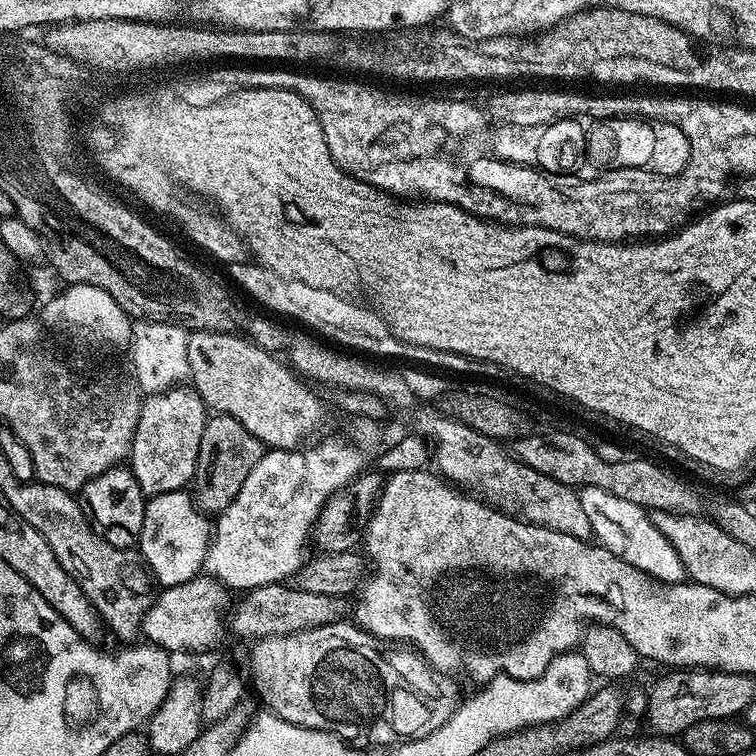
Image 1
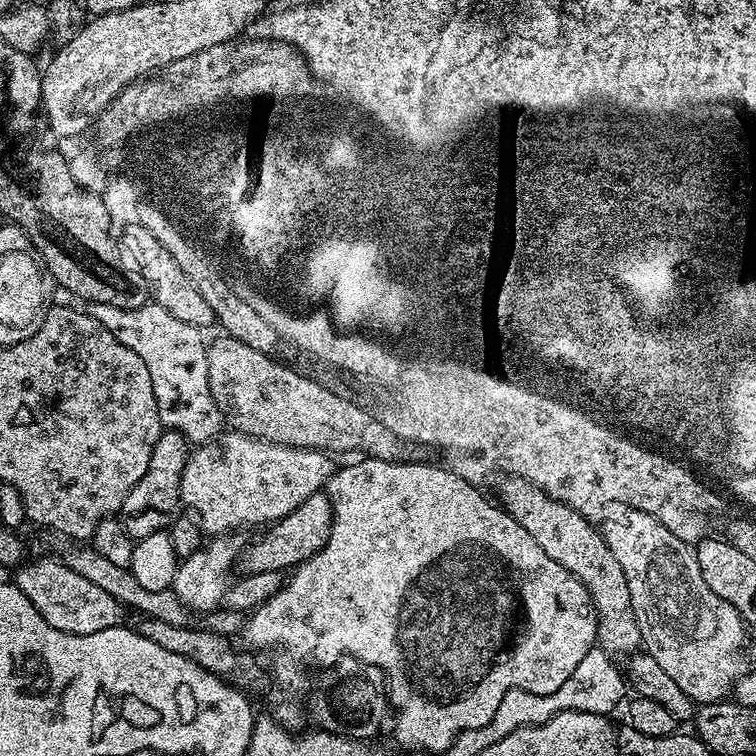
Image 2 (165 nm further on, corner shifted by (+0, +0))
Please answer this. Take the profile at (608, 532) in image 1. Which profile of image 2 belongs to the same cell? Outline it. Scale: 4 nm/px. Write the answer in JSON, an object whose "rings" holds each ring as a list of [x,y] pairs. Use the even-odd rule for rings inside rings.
{"rings":[[[608,504],[602,509],[603,516],[604,541],[610,546],[610,554],[618,558],[622,574],[626,574],[626,586],[630,586],[630,602],[640,627],[643,647],[697,705],[723,701],[731,693],[736,679],[750,668],[740,653],[750,632],[738,610],[706,586],[693,545],[675,536],[657,516],[629,504]]]}

